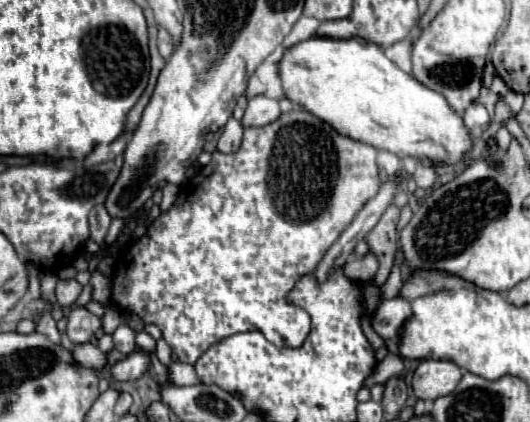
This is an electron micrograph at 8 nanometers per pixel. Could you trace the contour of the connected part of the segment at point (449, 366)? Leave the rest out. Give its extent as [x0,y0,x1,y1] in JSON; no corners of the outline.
[412,359,464,399]

